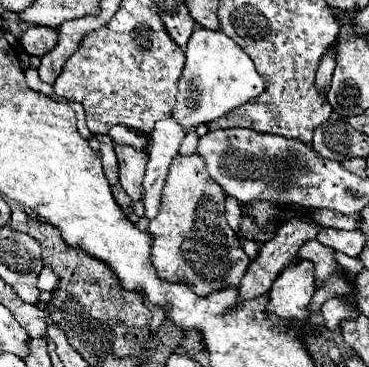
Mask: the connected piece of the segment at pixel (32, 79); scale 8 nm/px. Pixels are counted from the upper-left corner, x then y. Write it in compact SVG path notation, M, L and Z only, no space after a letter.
M29 67L29 69L25 71L25 79L27 79L27 85L29 85L33 91L39 91L39 93L43 93L43 95L47 95L47 97L55 99L55 91L53 91L53 87L51 87L51 85L47 85L47 83L43 83L43 81L39 81L37 69Z

